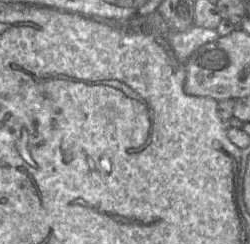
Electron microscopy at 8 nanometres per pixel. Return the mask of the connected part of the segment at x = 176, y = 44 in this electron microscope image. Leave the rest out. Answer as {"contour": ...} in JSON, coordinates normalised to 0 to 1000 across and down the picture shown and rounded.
{"contour":[[[772,102],[736,131],[680,131],[672,168],[708,242],[740,262],[780,205],[816,180],[868,164],[876,152],[864,119]]]}

